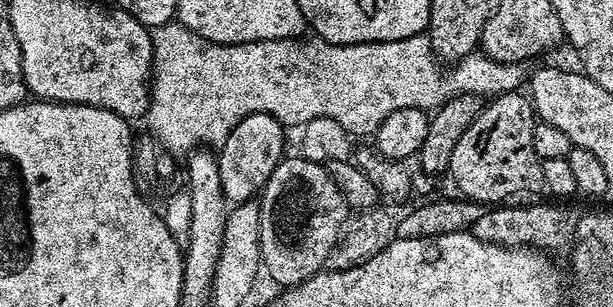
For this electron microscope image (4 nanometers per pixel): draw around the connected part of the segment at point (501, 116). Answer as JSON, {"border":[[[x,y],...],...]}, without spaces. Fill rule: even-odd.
{"border":[[[506,93],[493,98],[490,98],[488,102],[482,106],[481,110],[477,112],[477,115],[471,121],[469,128],[462,133],[459,137],[459,141],[455,145],[455,153],[451,153],[451,161],[449,162],[448,174],[453,175],[453,179],[457,182],[457,187],[462,196],[466,200],[473,200],[476,203],[486,205],[497,205],[502,201],[509,201],[512,195],[521,195],[524,191],[541,191],[543,187],[543,169],[541,168],[541,160],[538,159],[535,149],[531,149],[531,129],[535,122],[535,112],[533,110],[532,102],[524,94],[521,93]]]}

